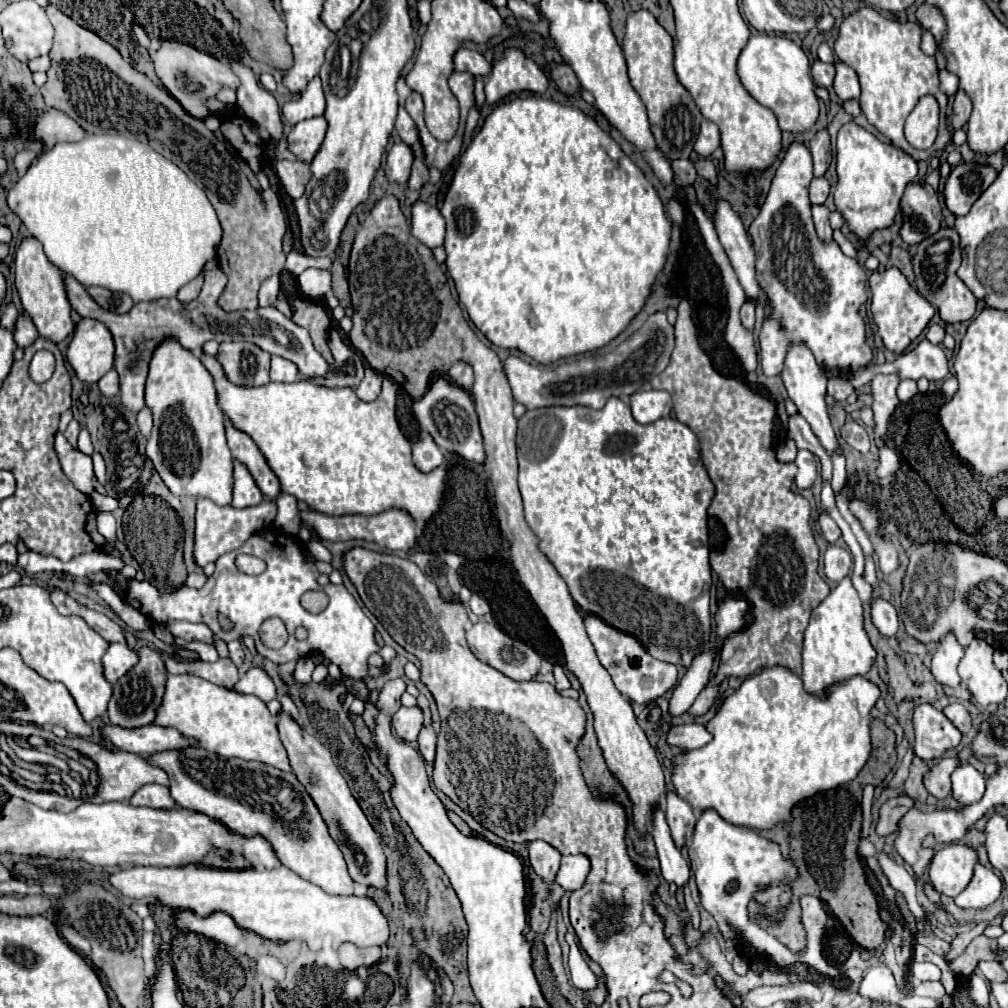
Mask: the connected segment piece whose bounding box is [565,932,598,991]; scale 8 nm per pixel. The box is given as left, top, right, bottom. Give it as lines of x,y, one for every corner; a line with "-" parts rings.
567,932
565,940
570,944
568,963
572,984
583,991
596,988
598,985
597,977
585,962
582,951
575,943
575,935

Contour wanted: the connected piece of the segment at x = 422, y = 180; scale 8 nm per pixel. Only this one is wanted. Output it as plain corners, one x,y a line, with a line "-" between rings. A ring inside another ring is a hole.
416,158
412,164
412,174
408,178
410,190
420,190
428,182
428,166
424,164
424,158

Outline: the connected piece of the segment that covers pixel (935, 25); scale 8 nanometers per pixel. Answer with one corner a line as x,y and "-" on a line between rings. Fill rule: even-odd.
922,4
922,6
918,8
916,16
918,16
918,20
920,20
922,28
930,30
930,32
934,34
936,42
942,42
942,38
944,38
944,28
946,28
946,22
944,22
942,14
940,14
934,6

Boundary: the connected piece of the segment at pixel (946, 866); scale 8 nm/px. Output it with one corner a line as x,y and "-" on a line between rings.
946,844
940,848
930,862
930,882
940,894
958,896
972,880
974,864
978,854
970,846

